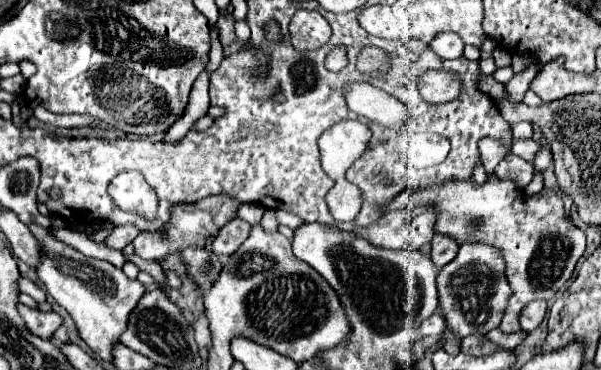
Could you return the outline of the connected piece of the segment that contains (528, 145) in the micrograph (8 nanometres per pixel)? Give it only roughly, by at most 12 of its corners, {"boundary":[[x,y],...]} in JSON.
{"boundary":[[532,138],[514,140],[512,152],[534,160],[538,144]]}

